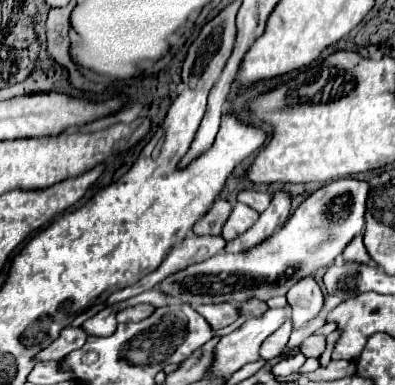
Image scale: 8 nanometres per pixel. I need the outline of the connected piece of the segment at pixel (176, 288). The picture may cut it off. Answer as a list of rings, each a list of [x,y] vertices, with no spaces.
[[[338,179],[324,187],[320,187],[316,193],[312,193],[296,211],[294,215],[268,239],[264,239],[258,247],[252,247],[250,251],[240,253],[218,253],[214,259],[206,259],[202,263],[196,263],[192,267],[180,269],[172,275],[168,275],[164,281],[158,283],[158,289],[166,295],[168,303],[190,303],[190,305],[202,305],[202,303],[246,303],[250,299],[268,301],[278,295],[286,295],[296,281],[304,279],[306,275],[312,275],[320,267],[328,267],[342,251],[344,247],[354,239],[354,235],[362,233],[364,227],[364,213],[366,213],[366,195],[370,191],[370,185],[366,181],[358,179]]]

